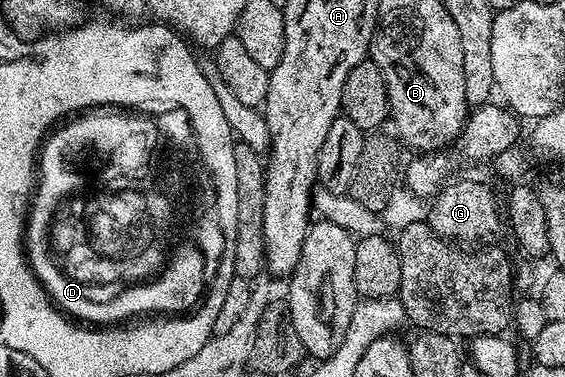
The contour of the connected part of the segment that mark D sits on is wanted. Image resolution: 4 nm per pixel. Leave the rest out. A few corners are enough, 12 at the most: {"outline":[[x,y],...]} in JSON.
{"outline":[[181,104],[57,112],[21,260],[77,332],[193,320],[226,229]]}

